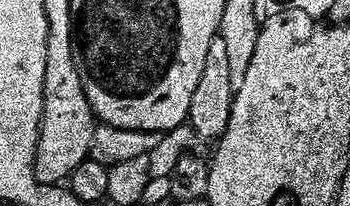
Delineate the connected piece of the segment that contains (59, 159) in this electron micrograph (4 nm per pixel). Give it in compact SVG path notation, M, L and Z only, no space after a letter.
M50 34L50 77L46 77L46 137L38 137L42 153L34 156L34 174L42 185L61 186L91 156L96 118L84 95L74 58L73 34Z

